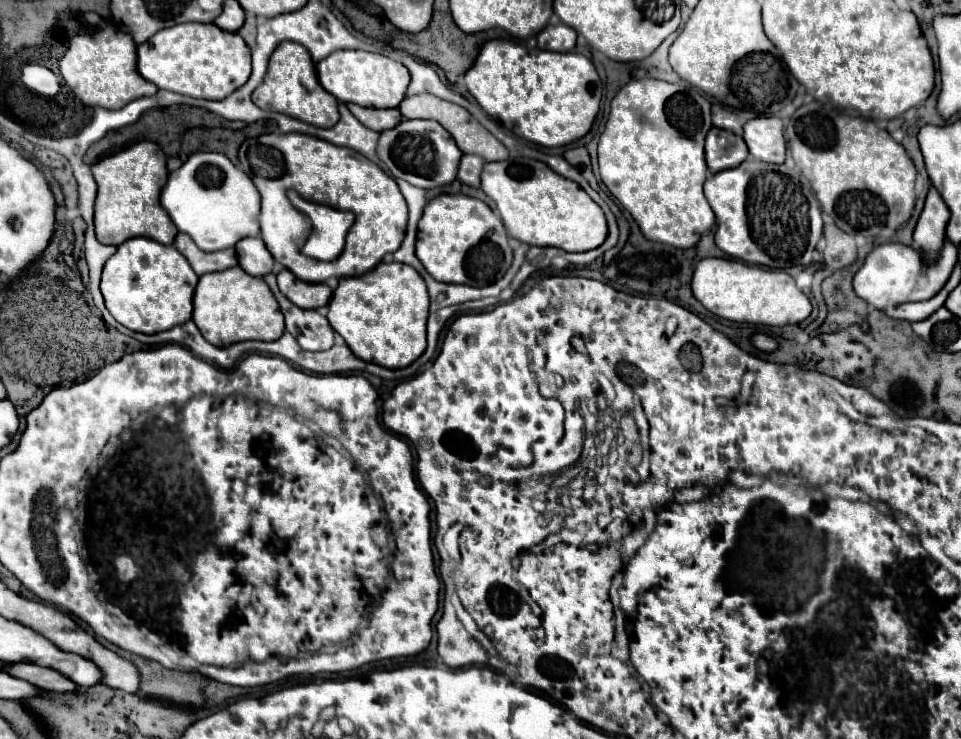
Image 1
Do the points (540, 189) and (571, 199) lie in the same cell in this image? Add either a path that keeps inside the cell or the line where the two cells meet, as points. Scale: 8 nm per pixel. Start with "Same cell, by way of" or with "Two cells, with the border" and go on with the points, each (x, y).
Same cell, by way of (560, 190)

